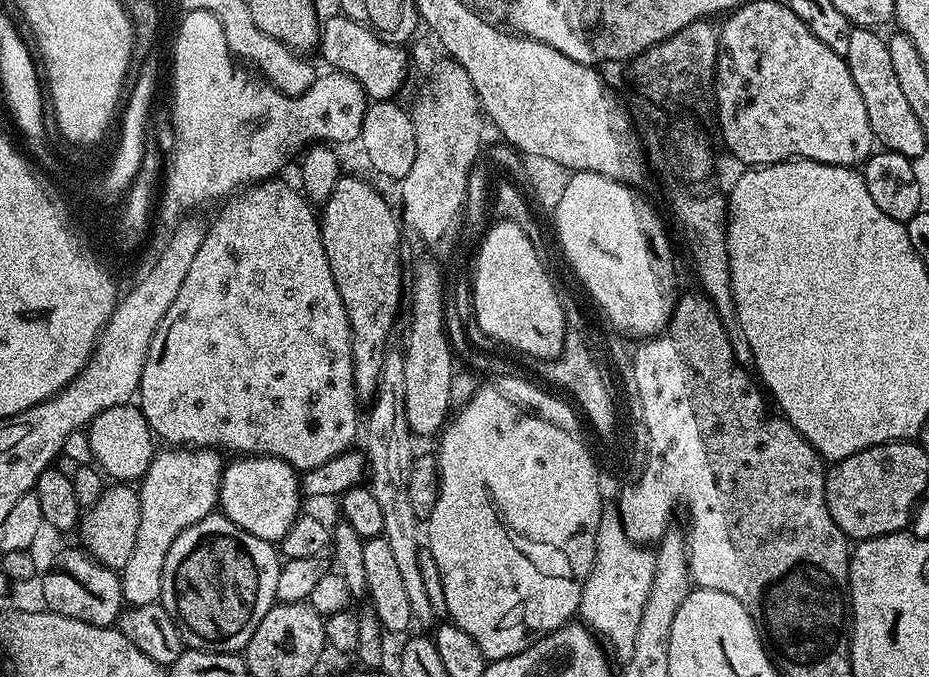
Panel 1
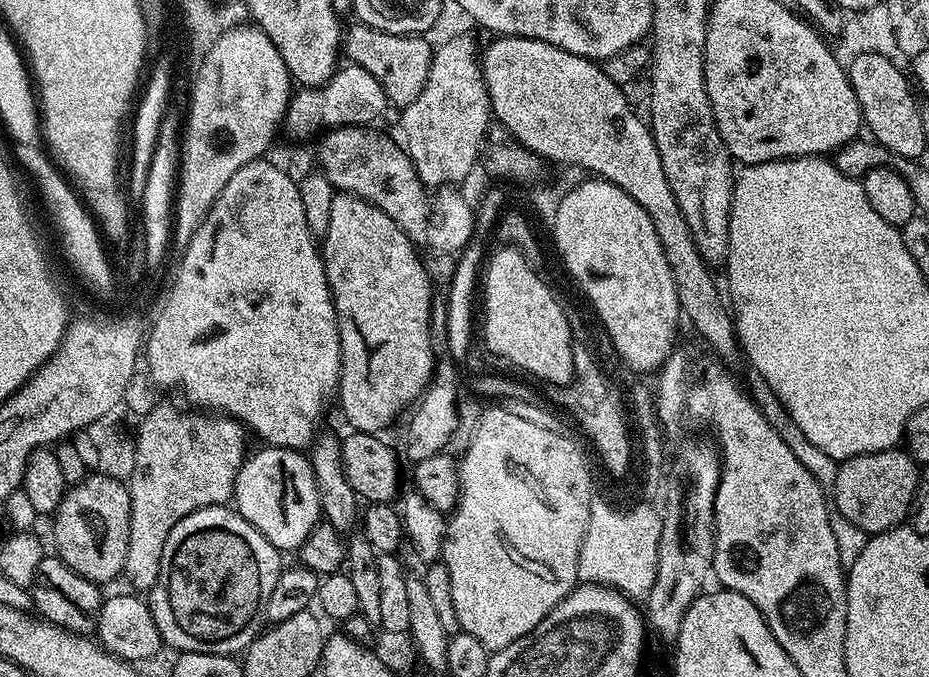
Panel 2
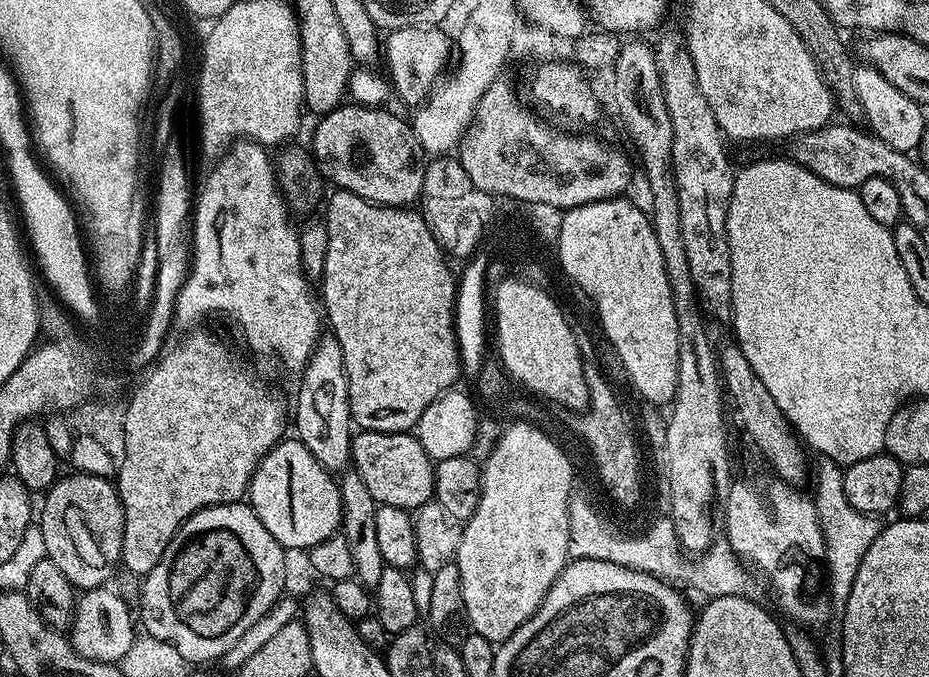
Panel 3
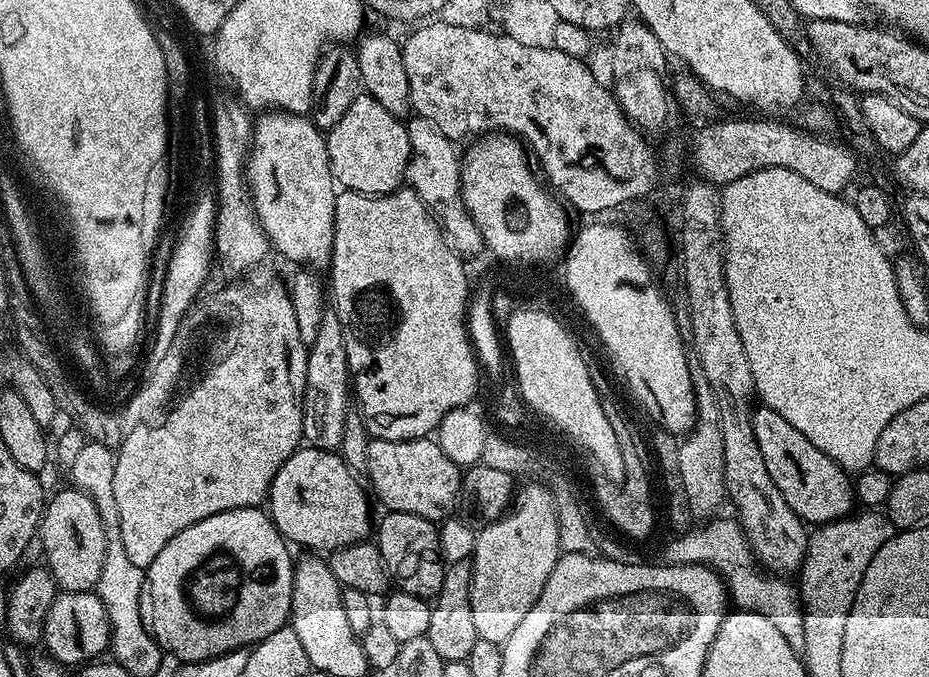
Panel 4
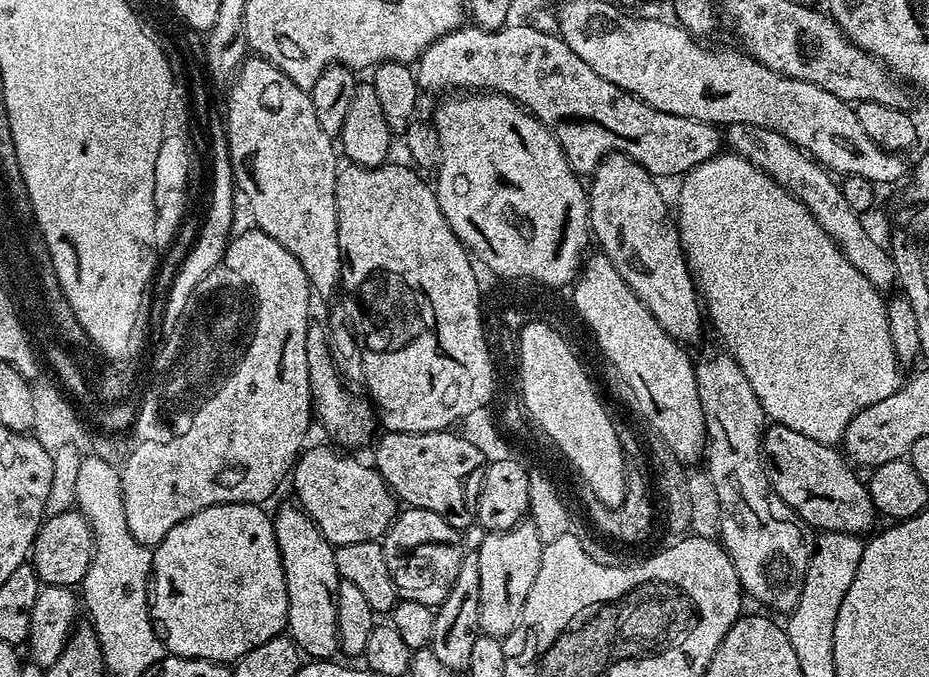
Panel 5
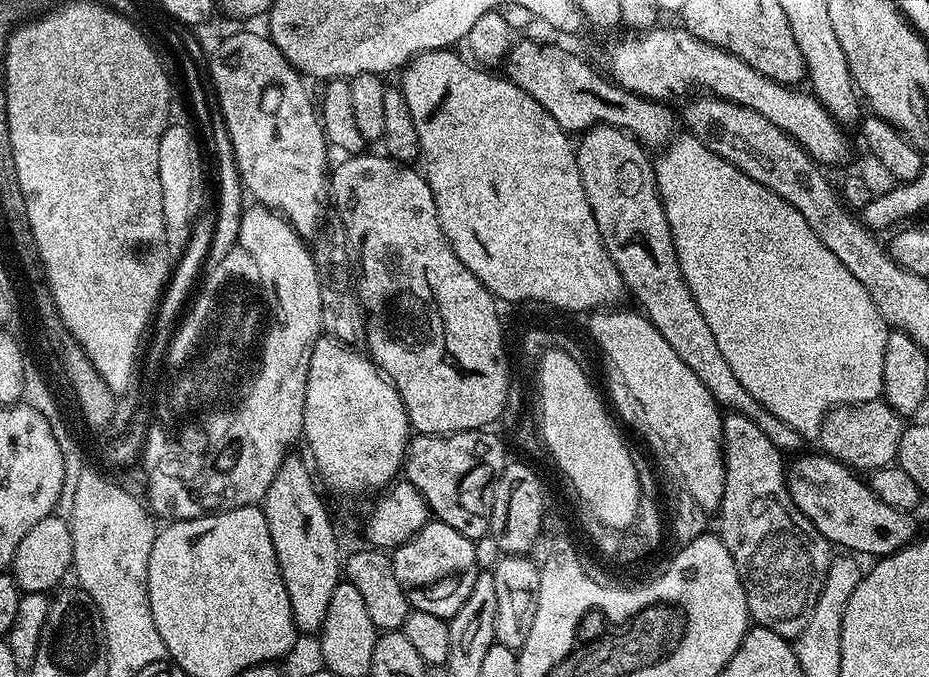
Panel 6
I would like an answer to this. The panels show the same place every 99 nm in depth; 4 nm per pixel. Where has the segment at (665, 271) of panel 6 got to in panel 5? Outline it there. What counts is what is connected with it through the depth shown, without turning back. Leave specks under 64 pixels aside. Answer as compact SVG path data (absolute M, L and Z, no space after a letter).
M612 153L600 161L591 177L589 193L589 227L593 239L601 246L601 253L608 259L618 274L655 316L655 321L662 326L666 334L680 342L681 345L696 343L702 336L704 312L699 291L688 268L688 261L681 246L679 225L675 222L670 210L657 186L659 184L640 164L628 156Z

